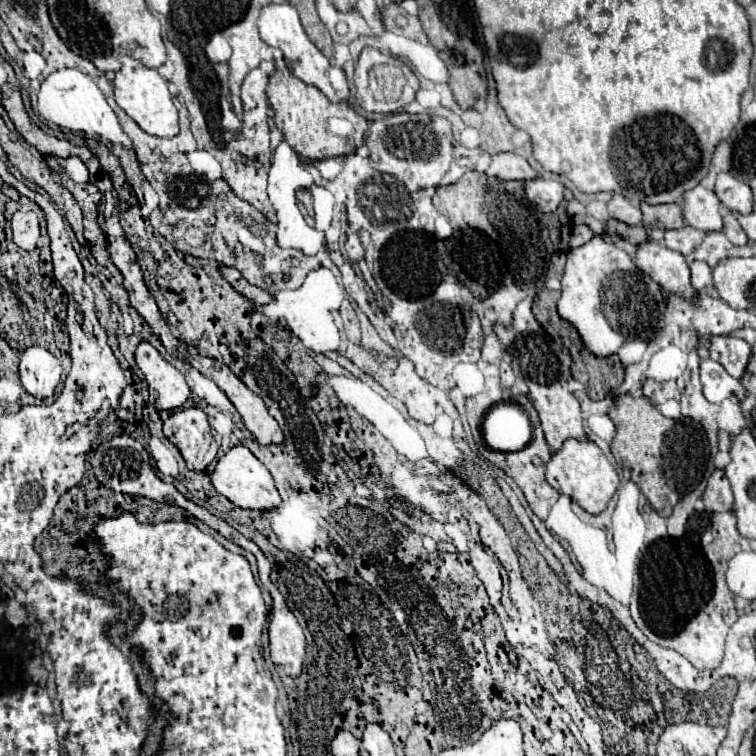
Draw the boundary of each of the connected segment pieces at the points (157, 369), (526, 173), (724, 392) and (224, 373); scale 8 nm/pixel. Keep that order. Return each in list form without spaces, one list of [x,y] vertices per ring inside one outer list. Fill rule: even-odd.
[[[138,344],[136,364],[148,382],[150,404],[156,410],[176,410],[188,400],[190,388],[184,374],[168,364],[152,344]]]
[[[510,152],[494,154],[486,174],[500,180],[530,180],[538,176],[522,156]]]
[[[702,360],[700,362],[700,380],[704,386],[704,396],[712,404],[720,404],[724,400],[740,404],[746,396],[746,390],[742,388],[740,380],[732,378],[714,360]]]
[[[182,346],[182,352],[186,354],[184,358],[196,368],[196,370],[200,370],[206,378],[210,378],[220,390],[224,390],[226,392],[226,396],[228,396],[228,400],[236,406],[236,410],[238,410],[238,414],[242,416],[242,422],[244,422],[244,426],[254,434],[254,438],[260,442],[260,444],[280,444],[282,440],[284,440],[284,434],[282,434],[282,430],[278,428],[278,422],[268,414],[268,410],[266,410],[266,406],[264,406],[264,402],[252,392],[252,390],[248,390],[244,384],[242,384],[242,380],[238,378],[238,376],[234,376],[232,374],[232,370],[226,366],[226,364],[220,364],[218,360],[212,360],[212,358],[200,358],[196,352],[188,352],[184,346]]]

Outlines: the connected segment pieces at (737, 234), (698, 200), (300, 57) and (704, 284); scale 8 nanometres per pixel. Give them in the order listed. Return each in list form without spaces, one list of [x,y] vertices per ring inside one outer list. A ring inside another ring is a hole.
[[[724,212],[724,230],[722,230],[728,240],[734,244],[734,246],[746,246],[748,244],[748,236],[744,234],[744,230],[740,228],[738,220],[736,220],[736,214],[732,212]]]
[[[696,186],[684,194],[684,222],[702,232],[720,232],[720,202],[712,190]]]
[[[268,4],[262,8],[260,18],[258,18],[258,28],[260,28],[260,36],[262,40],[272,46],[272,48],[280,48],[284,52],[284,60],[286,64],[292,68],[292,72],[306,84],[316,86],[318,90],[322,90],[332,102],[342,102],[348,98],[348,82],[346,76],[340,68],[330,66],[328,58],[310,42],[310,38],[306,36],[300,18],[298,18],[298,10],[288,4]]]
[[[692,262],[690,264],[690,280],[694,284],[694,290],[700,296],[710,296],[714,292],[714,284],[712,284],[712,272],[710,266],[706,262]]]

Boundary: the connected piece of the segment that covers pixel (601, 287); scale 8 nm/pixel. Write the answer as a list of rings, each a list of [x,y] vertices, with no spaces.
[[[594,236],[588,244],[568,250],[558,314],[578,330],[584,346],[594,356],[612,356],[626,340],[648,336],[658,326],[662,308],[662,288],[640,272],[632,258],[616,244]]]

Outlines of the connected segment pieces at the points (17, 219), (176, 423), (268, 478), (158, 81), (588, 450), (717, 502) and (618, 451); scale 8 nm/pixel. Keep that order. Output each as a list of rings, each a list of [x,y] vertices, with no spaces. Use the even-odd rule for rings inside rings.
[[[18,210],[12,216],[12,232],[14,232],[14,242],[22,250],[34,250],[38,240],[40,240],[40,226],[38,226],[38,216],[32,210]]]
[[[184,408],[170,414],[164,422],[164,436],[176,444],[190,470],[206,470],[216,458],[218,444],[200,408]]]
[[[244,446],[230,448],[216,464],[212,476],[212,486],[216,492],[226,496],[234,506],[248,508],[248,510],[272,510],[280,504],[280,494],[274,486],[274,478],[268,472],[268,468]]]
[[[122,56],[122,68],[114,78],[114,96],[118,106],[146,132],[160,138],[174,138],[178,134],[178,110],[174,106],[172,94],[168,90],[168,82],[154,70],[146,68],[142,62]]]
[[[572,438],[566,440],[562,450],[550,458],[546,466],[546,480],[560,494],[566,494],[568,498],[578,502],[588,514],[604,512],[604,508],[608,506],[608,502],[620,486],[620,478],[614,466],[608,462],[608,458],[602,454],[602,450],[590,440],[578,442]]]
[[[714,470],[712,476],[708,478],[708,486],[706,492],[702,496],[706,508],[710,512],[728,512],[734,506],[734,498],[732,498],[732,490],[730,490],[730,482],[726,480],[724,470]]]
[[[622,394],[618,398],[614,398],[614,406],[610,408],[610,418],[616,424],[616,436],[610,444],[612,454],[616,458],[618,464],[628,466],[630,468],[630,478],[634,484],[638,484],[638,488],[642,490],[642,494],[648,498],[650,506],[660,514],[660,516],[670,516],[672,508],[678,504],[681,496],[678,496],[676,490],[670,490],[666,486],[666,479],[662,469],[662,444],[666,433],[672,430],[675,421],[664,418],[658,408],[654,408],[650,404],[648,398],[634,398],[630,394]]]

